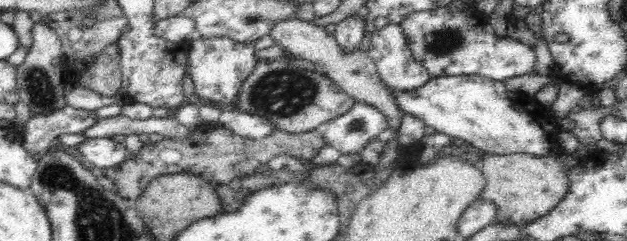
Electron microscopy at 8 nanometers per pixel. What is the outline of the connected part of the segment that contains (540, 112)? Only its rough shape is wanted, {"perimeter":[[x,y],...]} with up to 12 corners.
{"perimeter":[[476,74],[394,92],[485,153],[558,157],[563,122]]}

